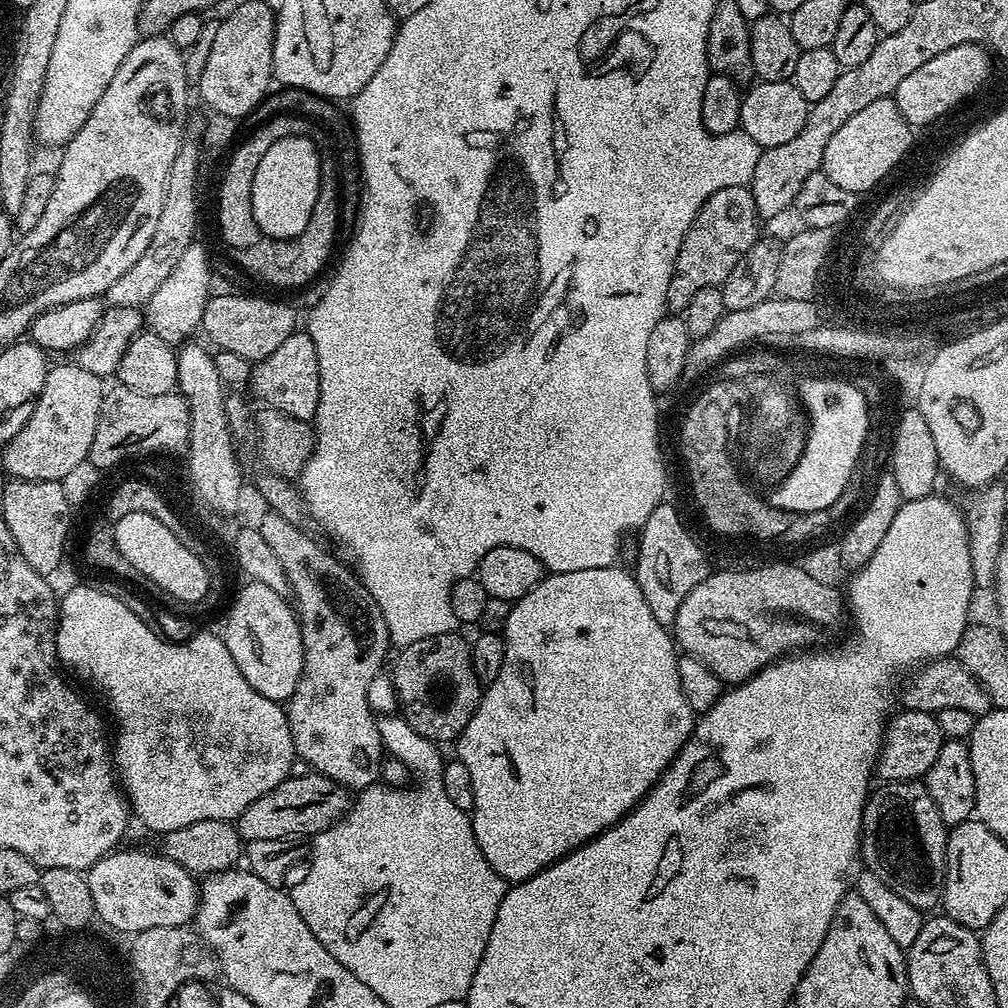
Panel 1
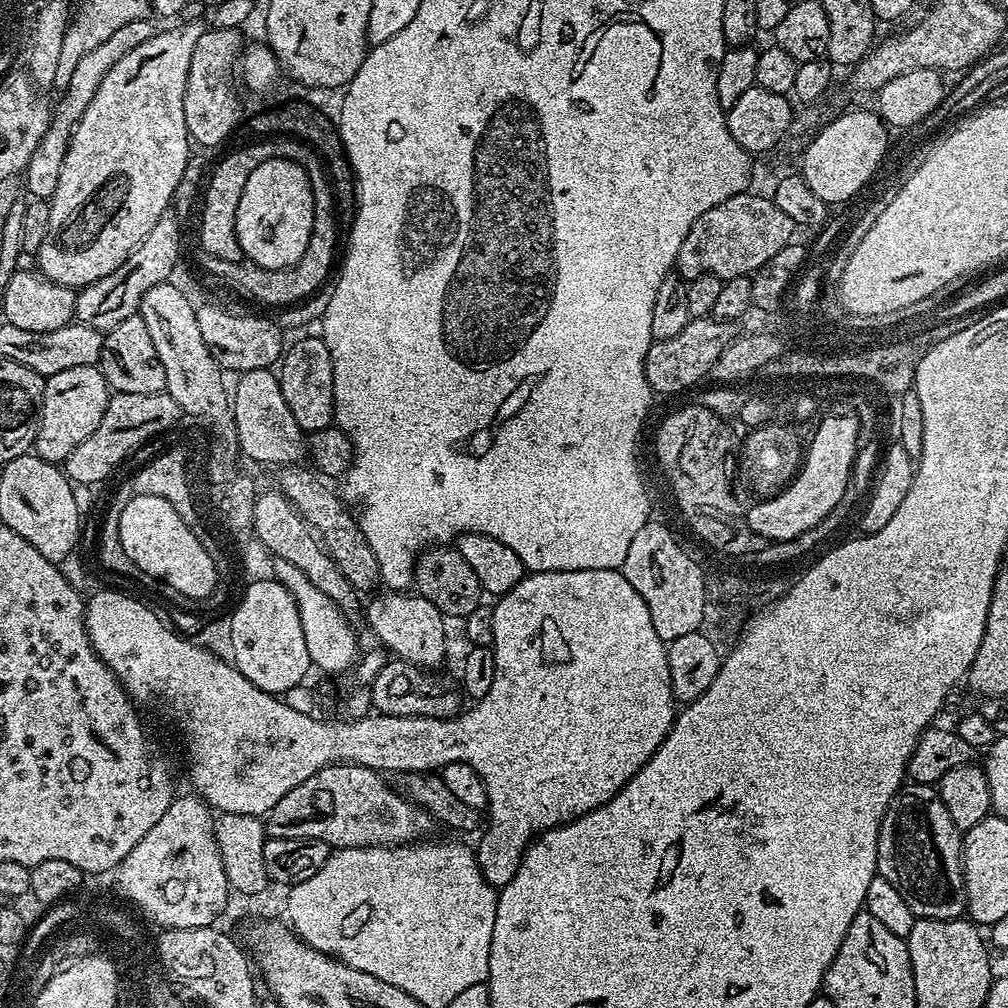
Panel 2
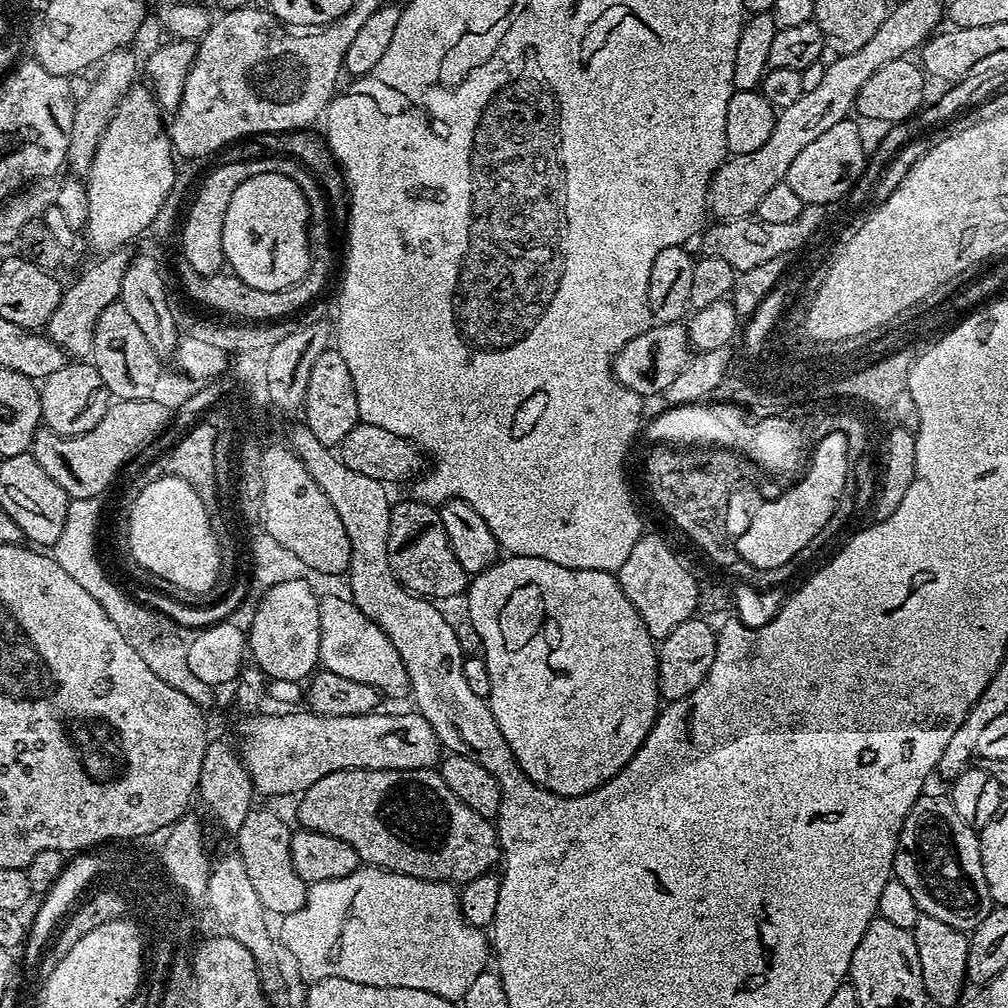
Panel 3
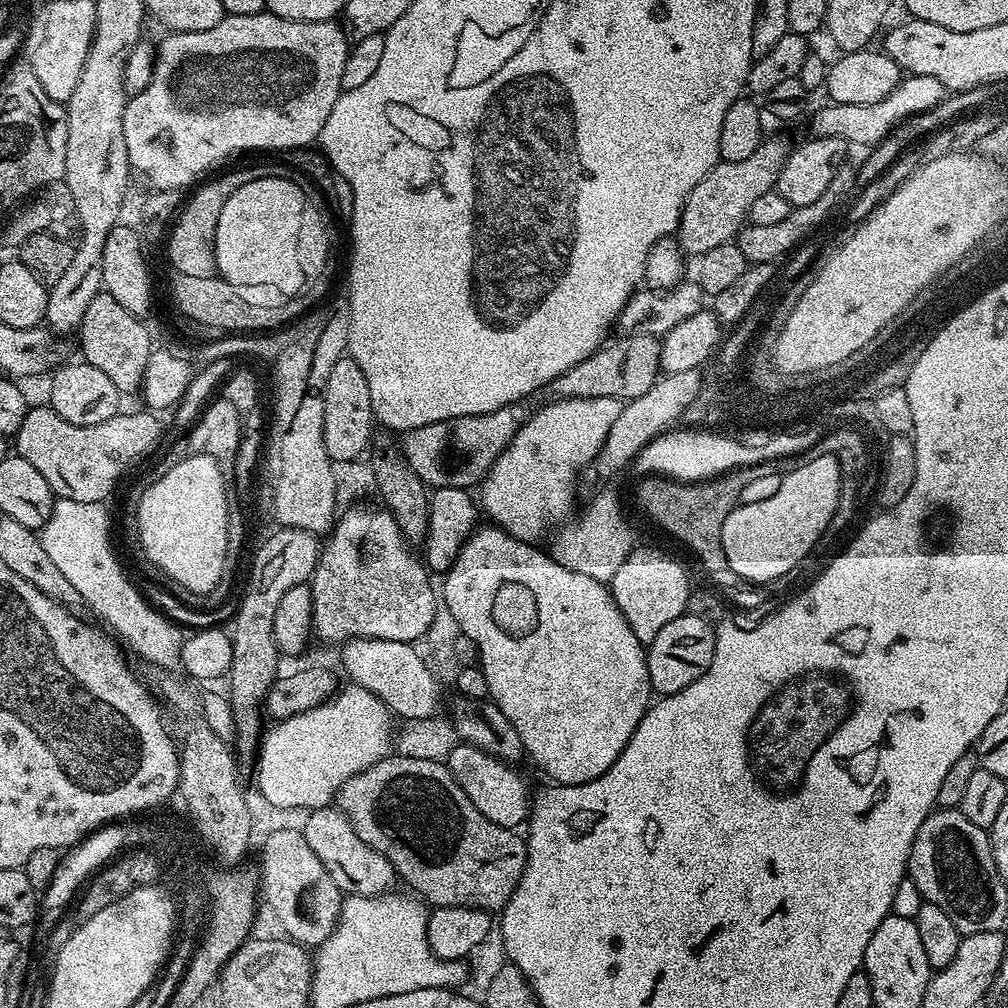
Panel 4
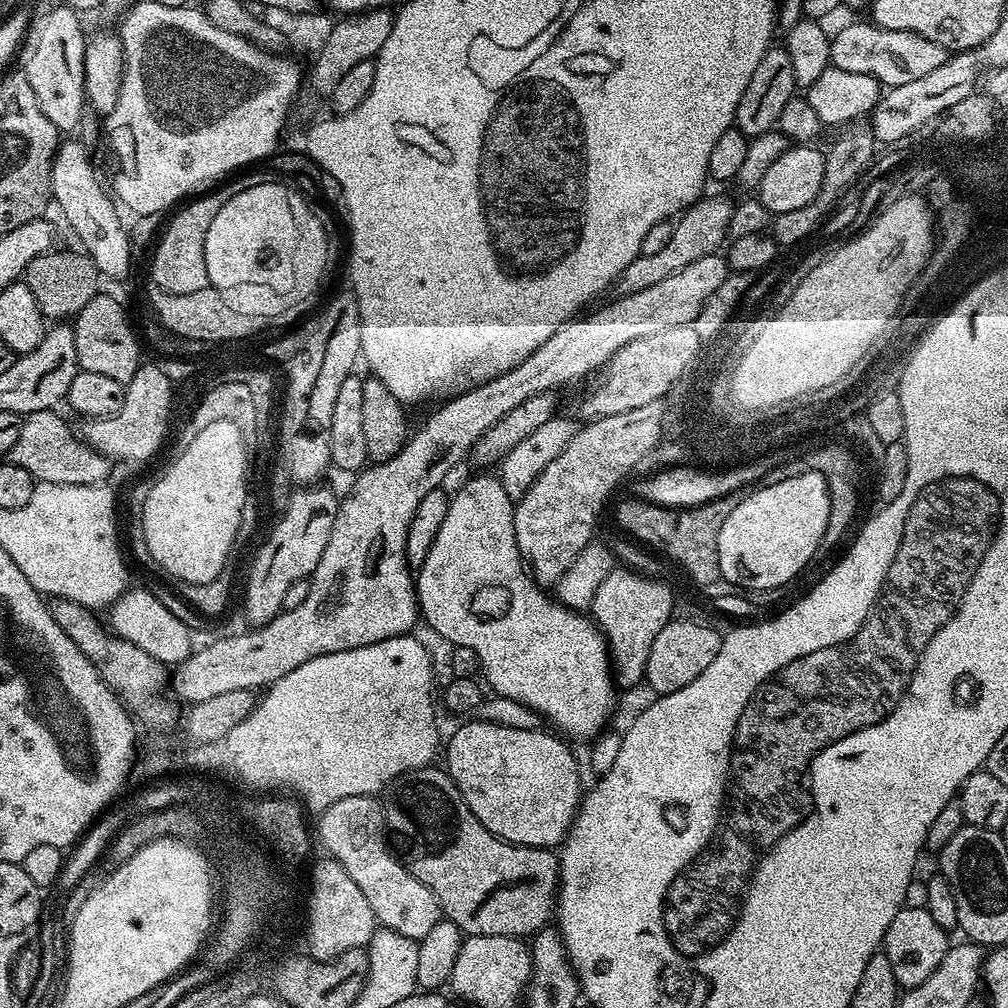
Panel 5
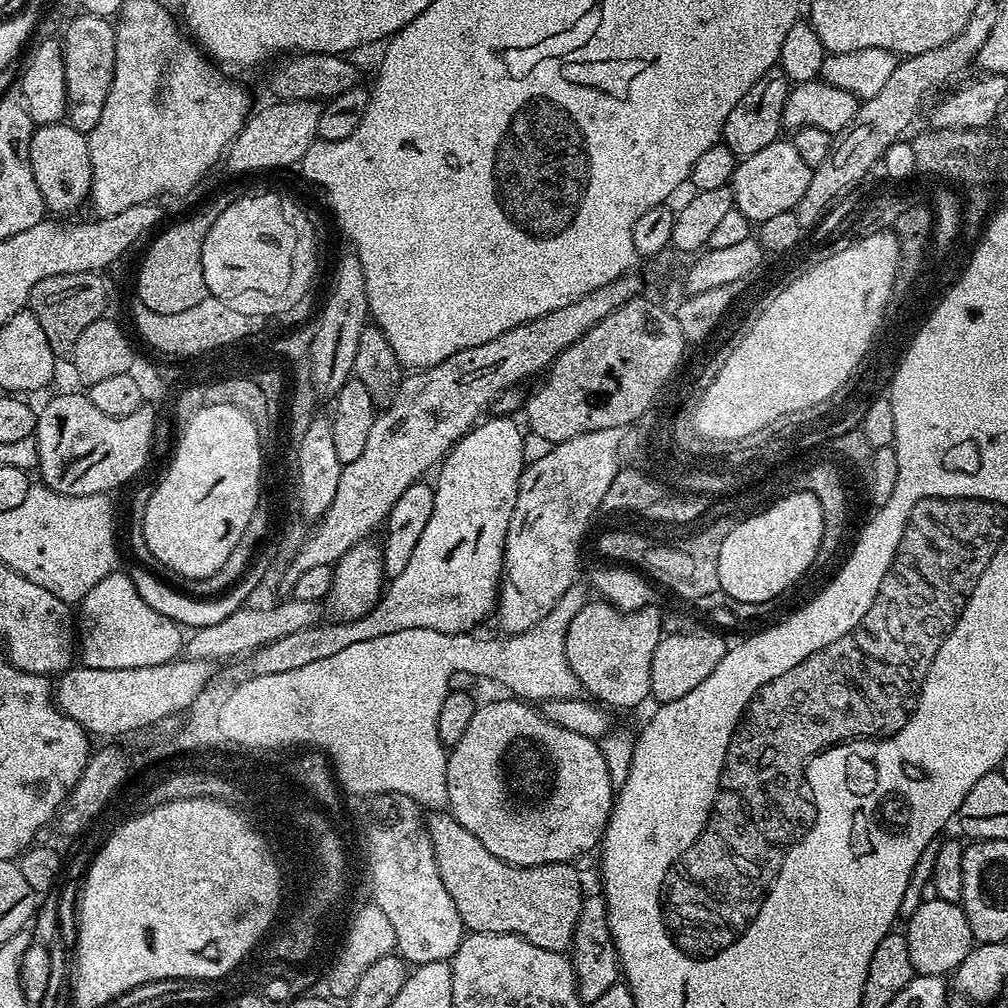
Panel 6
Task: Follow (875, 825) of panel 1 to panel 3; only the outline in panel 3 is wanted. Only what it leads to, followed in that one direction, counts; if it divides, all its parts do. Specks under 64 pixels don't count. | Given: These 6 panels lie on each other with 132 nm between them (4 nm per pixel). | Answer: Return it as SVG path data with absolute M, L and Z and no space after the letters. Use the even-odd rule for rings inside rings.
M922 794L916 799L902 822L892 870L895 879L910 889L923 915L971 934L994 907L986 886L986 874L982 874L980 838L977 829L966 826L966 822L958 818L947 795L928 795Z

